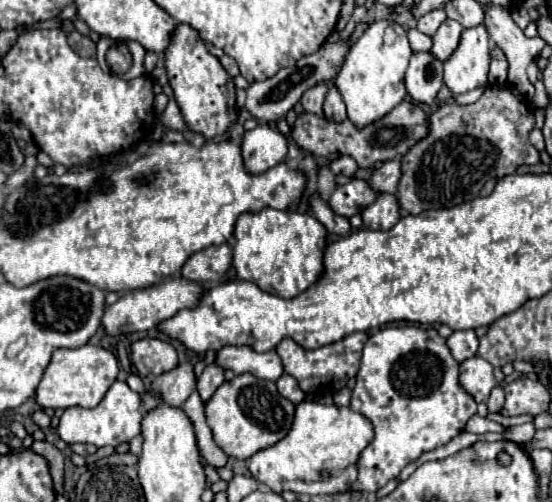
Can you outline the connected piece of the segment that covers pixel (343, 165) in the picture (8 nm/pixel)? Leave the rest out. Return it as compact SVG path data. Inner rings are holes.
M339 155L335 161L329 163L329 169L337 175L337 173L343 173L347 177L353 177L353 173L359 169L357 163L349 157L349 155Z

